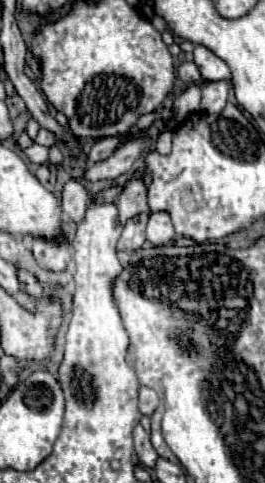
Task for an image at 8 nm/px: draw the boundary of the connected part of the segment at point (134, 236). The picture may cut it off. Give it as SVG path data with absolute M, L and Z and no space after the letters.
M147 213L139 215L139 223L127 221L121 239L117 243L117 251L127 251L127 253L135 253L137 249L143 247L145 243L145 225L147 225Z

